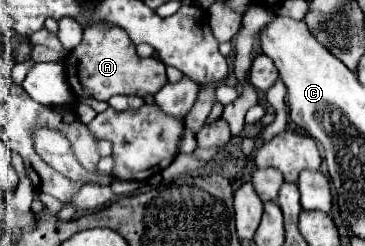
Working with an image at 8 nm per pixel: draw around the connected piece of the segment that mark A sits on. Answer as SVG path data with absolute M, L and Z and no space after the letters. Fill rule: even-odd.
M86 24L82 42L68 52L66 56L66 78L76 98L96 98L96 100L110 100L116 94L132 94L144 98L146 94L156 94L168 80L166 80L166 66L158 58L140 58L136 54L134 42L122 32L122 28L114 24Z

